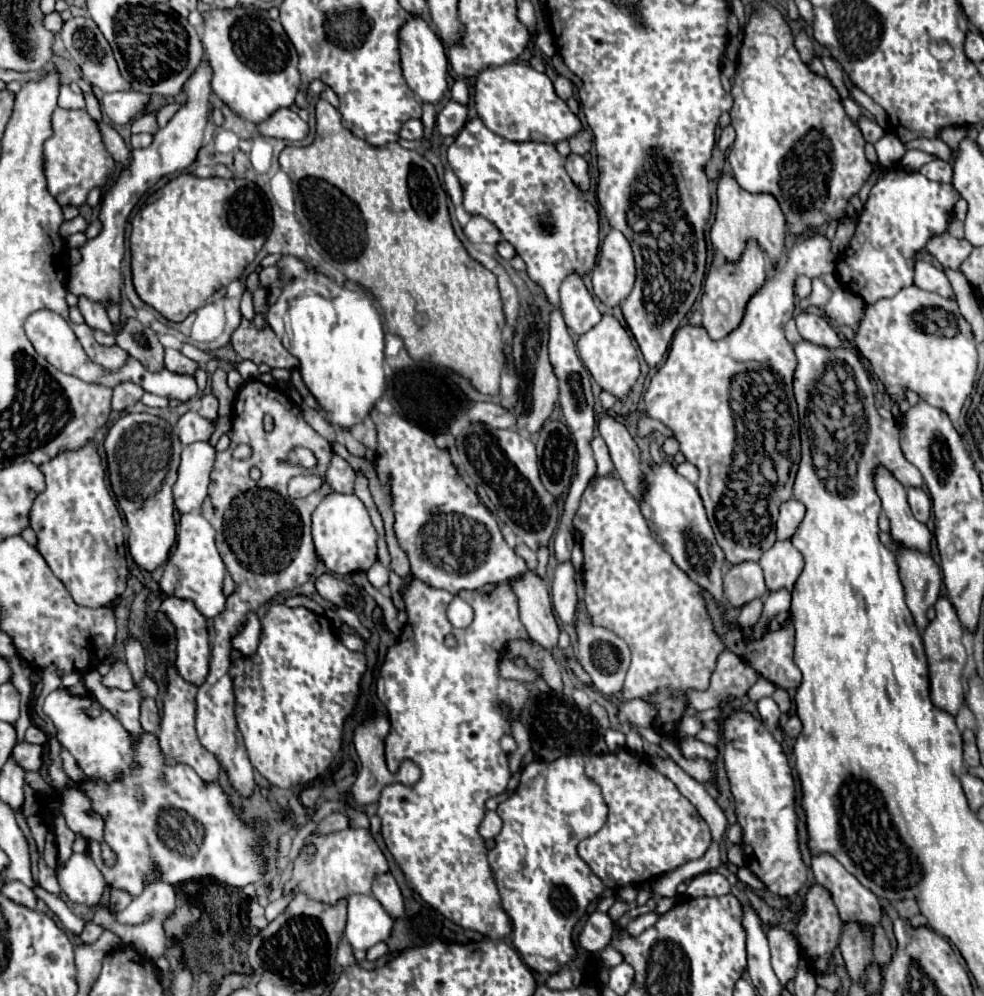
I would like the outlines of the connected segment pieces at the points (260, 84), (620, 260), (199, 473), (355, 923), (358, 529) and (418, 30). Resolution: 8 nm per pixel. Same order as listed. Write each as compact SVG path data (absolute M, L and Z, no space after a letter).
M239 4L229 10L215 8L205 12L201 44L205 48L205 60L213 70L213 92L245 120L257 124L275 110L295 102L299 90L297 52L281 22L269 18L267 10Z
M611 230L599 250L593 268L595 296L609 308L619 306L633 290L635 262L627 238L619 230Z
M193 442L183 448L179 478L173 486L175 510L179 514L201 510L201 504L207 496L213 460L215 448L209 442Z
M351 894L347 898L345 940L355 950L369 950L379 942L387 942L391 936L391 926L393 918L373 896Z
M327 494L313 512L313 544L317 556L325 566L339 574L349 576L355 572L365 572L377 562L377 532L371 524L371 518L357 496Z
M409 14L407 22L399 30L399 50L401 50L401 68L409 88L423 102L439 102L447 88L447 58L441 40L431 30L429 22L417 14Z

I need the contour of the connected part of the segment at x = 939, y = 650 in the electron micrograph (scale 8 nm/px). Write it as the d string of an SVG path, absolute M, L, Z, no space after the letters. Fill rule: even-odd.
M939 598L935 604L937 618L929 622L929 626L923 632L923 644L925 644L925 654L927 654L927 664L929 664L929 688L931 688L931 702L949 712L951 716L957 716L961 704L963 704L963 666L967 660L965 648L961 644L961 624L955 614L953 604L947 598Z

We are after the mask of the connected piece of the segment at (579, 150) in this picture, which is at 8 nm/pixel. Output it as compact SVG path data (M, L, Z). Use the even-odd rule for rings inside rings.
M581 130L581 132L577 132L575 136L569 138L571 152L585 156L585 154L591 150L591 140L593 140L593 134L591 134L589 130Z

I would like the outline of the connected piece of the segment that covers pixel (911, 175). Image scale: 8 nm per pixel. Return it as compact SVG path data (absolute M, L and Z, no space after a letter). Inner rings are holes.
M903 166L883 170L857 220L855 236L837 264L839 282L847 290L859 294L867 304L895 296L901 288L911 286L915 254L925 248L933 234L947 230L947 222L957 200L959 192L953 184L931 182L923 174Z

